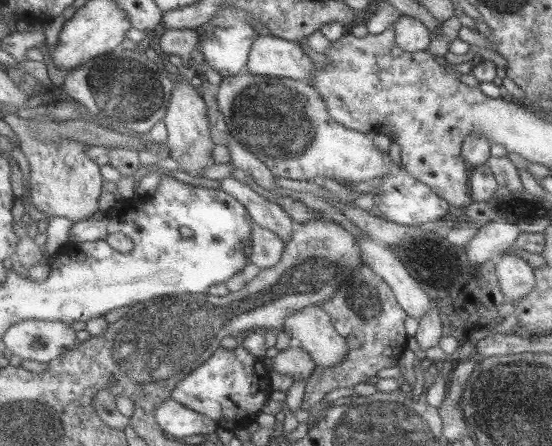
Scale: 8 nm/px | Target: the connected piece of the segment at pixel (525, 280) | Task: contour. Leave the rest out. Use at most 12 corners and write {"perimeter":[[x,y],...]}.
{"perimeter":[[503,253],[495,272],[508,302],[535,285],[531,266],[515,253]]}

